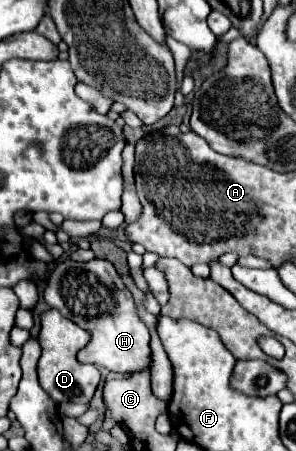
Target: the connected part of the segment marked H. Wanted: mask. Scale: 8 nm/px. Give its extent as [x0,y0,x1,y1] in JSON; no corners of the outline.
[43,258,149,374]

